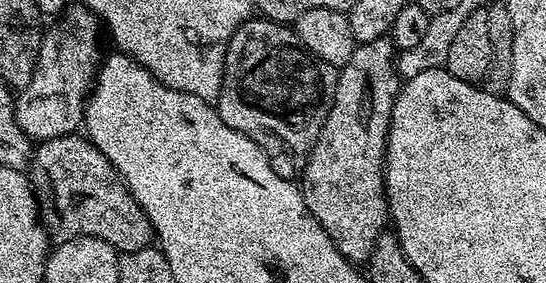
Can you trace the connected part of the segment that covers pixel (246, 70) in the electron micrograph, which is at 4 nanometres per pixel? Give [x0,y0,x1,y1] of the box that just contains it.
[217,18,339,178]

